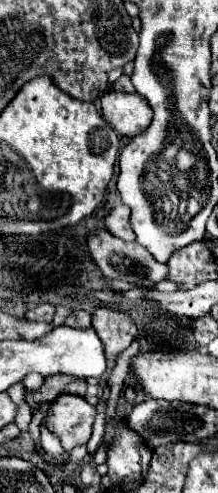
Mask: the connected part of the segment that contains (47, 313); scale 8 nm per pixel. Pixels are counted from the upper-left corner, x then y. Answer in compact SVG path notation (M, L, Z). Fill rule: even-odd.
M46 303L46 305L38 305L38 307L30 309L30 311L26 311L26 313L24 313L24 317L26 317L28 321L46 321L46 323L50 323L50 321L52 321L52 315L54 315L54 311L56 311L56 307Z

